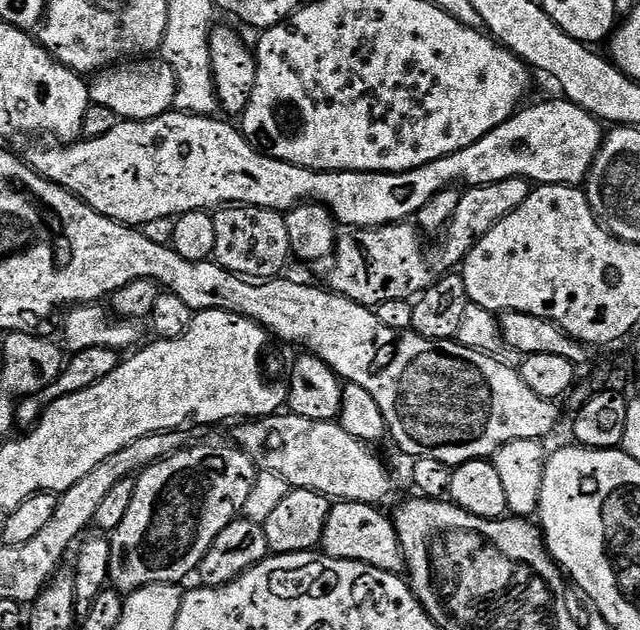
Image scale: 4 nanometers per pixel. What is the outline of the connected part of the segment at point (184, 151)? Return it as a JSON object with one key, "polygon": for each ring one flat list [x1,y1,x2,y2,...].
{"polygon":[[558,100,543,101,540,105,528,104,520,108,514,117,489,131,489,135,477,139,477,143,404,173,322,173,316,169,306,169,260,153,247,142,236,126,234,129,230,125,230,120,218,121,218,116,215,115,182,111,163,113,148,121,120,120,115,123,119,125,113,126,100,137,88,136,71,144,51,143,48,149,43,145,31,145,27,149,25,160,34,173,39,173,45,180,67,189,74,197,81,198,86,205,93,207,93,211,132,227,147,227,143,225,163,221,166,217,174,219,181,213,198,209,214,211,228,205,252,205,286,211,304,203,314,203,324,205,336,222,340,226,347,225,343,227,348,230,376,229,382,225,410,222,419,214,421,207,425,207,425,203,429,203,429,199,437,195,437,191,452,187,501,183,501,179,514,177,524,177,536,186,582,186,603,145,605,129,599,118,589,111,569,100]]}

